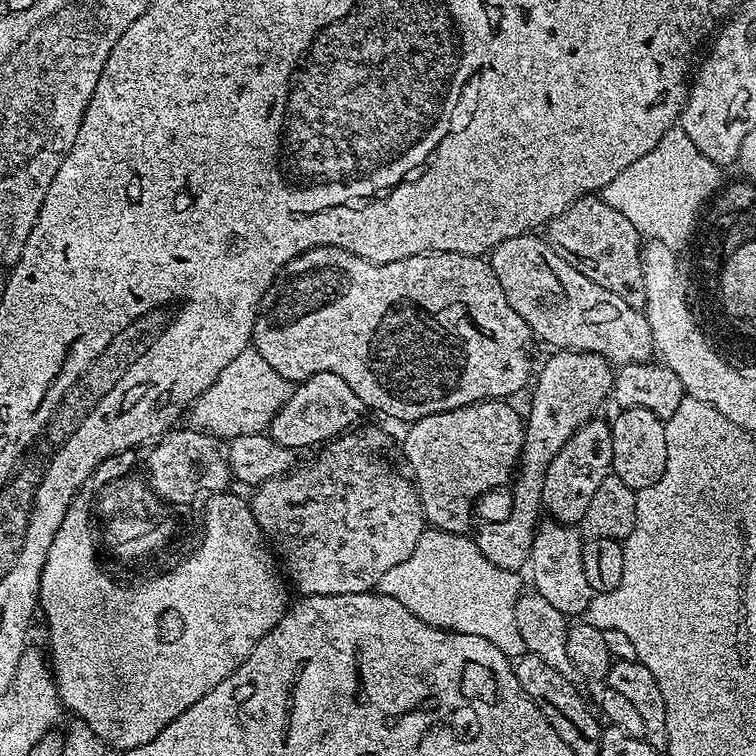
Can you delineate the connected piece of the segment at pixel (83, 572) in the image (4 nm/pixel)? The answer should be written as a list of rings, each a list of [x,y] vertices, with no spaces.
[[[232,490],[214,492],[207,497],[209,500],[204,504],[204,524],[202,524],[202,531],[206,534],[206,539],[204,549],[196,555],[196,560],[191,561],[178,574],[164,570],[161,576],[156,576],[153,580],[144,580],[141,584],[115,584],[100,569],[100,564],[96,561],[96,544],[92,541],[92,528],[88,525],[88,500],[84,494],[77,495],[66,510],[66,518],[62,520],[62,526],[56,531],[46,566],[42,570],[38,608],[44,620],[48,618],[52,620],[51,628],[46,630],[46,637],[48,637],[46,648],[50,653],[50,667],[52,675],[55,677],[59,699],[62,702],[64,699],[65,706],[74,712],[72,714],[91,726],[97,741],[105,740],[110,747],[121,748],[121,750],[137,748],[150,742],[167,724],[174,722],[174,718],[178,718],[178,714],[182,714],[190,706],[194,706],[194,702],[198,702],[198,698],[206,698],[206,694],[210,694],[210,690],[214,690],[214,686],[218,686],[218,682],[230,678],[230,674],[234,674],[238,670],[238,666],[242,666],[242,662],[246,662],[246,658],[254,650],[254,646],[258,646],[261,638],[270,630],[274,630],[274,626],[278,626],[278,622],[288,611],[290,599],[288,600],[288,592],[284,589],[285,581],[282,579],[281,569],[266,543],[264,533],[260,531],[249,501],[245,497],[243,500],[242,497],[235,496],[233,492]]]

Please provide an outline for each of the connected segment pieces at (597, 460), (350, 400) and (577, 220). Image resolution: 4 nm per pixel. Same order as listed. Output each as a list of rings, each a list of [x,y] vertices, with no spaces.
[[[590,419],[581,426],[562,446],[561,452],[554,457],[548,471],[542,477],[543,511],[560,524],[579,525],[586,514],[586,506],[590,506],[590,498],[594,498],[598,486],[602,486],[602,482],[606,482],[606,478],[612,472],[612,425],[607,419],[600,419]]]
[[[320,372],[317,376],[310,376],[307,380],[297,383],[294,391],[278,411],[273,413],[271,423],[266,428],[267,435],[276,444],[289,450],[306,448],[310,444],[323,445],[325,442],[344,435],[355,429],[356,424],[366,415],[362,398],[338,378],[338,374]]]
[[[599,195],[579,197],[561,216],[555,218],[546,226],[546,239],[552,245],[552,249],[560,255],[574,270],[586,274],[590,282],[598,282],[606,290],[618,294],[628,304],[639,305],[644,298],[644,275],[642,274],[642,233],[639,228],[629,222],[618,210],[614,210]]]

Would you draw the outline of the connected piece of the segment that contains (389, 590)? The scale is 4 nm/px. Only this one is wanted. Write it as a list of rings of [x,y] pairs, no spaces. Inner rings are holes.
[[[428,526],[418,538],[410,558],[386,570],[378,588],[383,595],[402,602],[412,616],[417,616],[431,628],[478,634],[478,638],[494,642],[504,656],[515,658],[524,652],[522,634],[518,634],[514,622],[514,610],[522,587],[512,578],[511,571],[492,565],[467,535]]]

